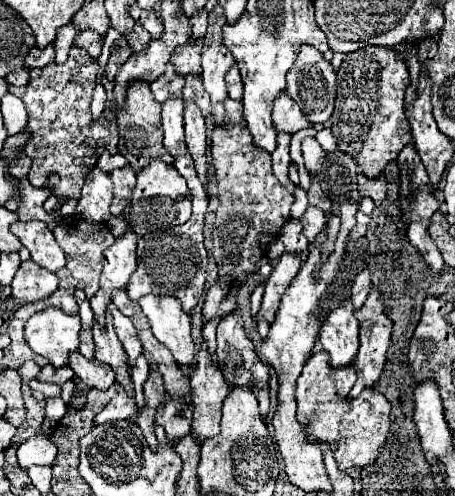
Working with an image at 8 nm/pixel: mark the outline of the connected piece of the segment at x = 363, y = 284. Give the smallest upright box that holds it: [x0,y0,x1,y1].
[351,268,371,310]

